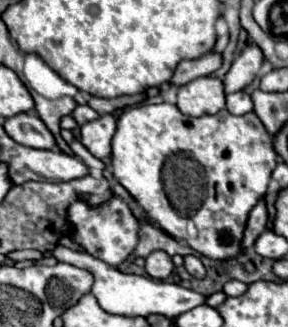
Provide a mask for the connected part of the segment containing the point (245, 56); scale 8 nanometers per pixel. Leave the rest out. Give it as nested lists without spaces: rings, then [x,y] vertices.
[[[247,46],[241,54],[237,54],[237,58],[233,60],[229,72],[223,78],[225,84],[225,92],[239,92],[245,86],[249,86],[253,82],[253,78],[259,74],[259,70],[263,68],[263,54],[257,46]]]

